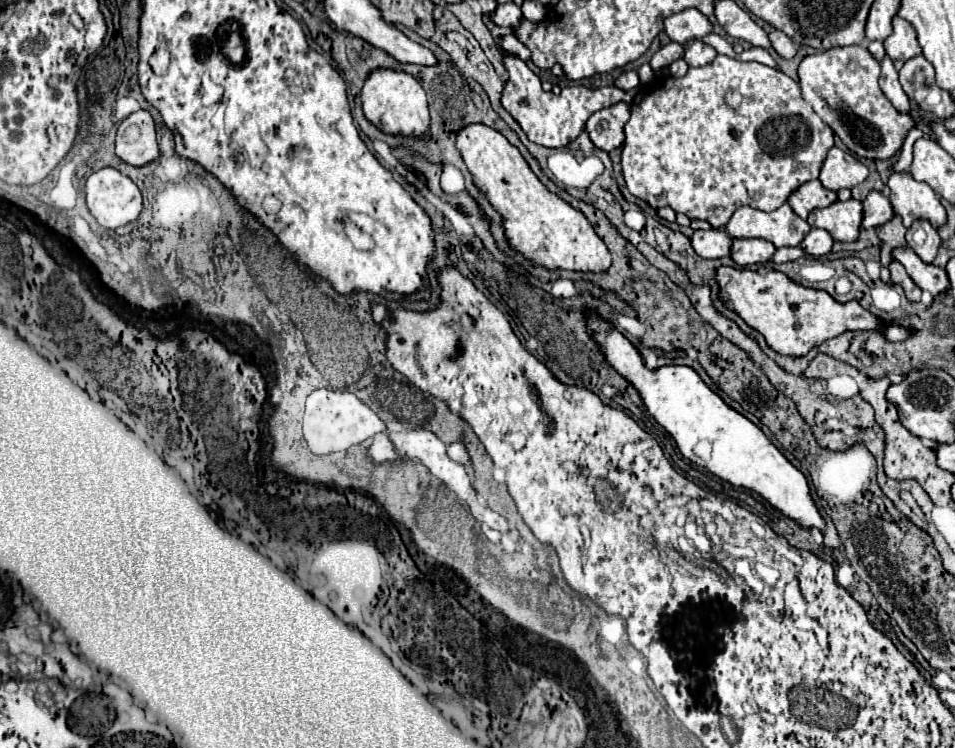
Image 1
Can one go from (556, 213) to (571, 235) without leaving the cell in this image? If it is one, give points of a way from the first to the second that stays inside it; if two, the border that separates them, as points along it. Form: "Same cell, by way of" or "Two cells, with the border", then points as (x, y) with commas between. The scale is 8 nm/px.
Same cell, by way of (571, 222)

